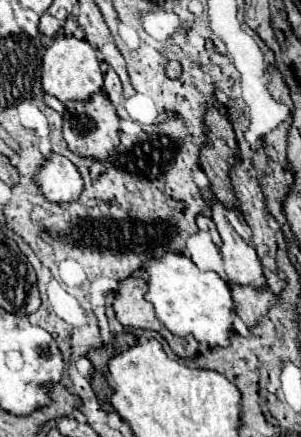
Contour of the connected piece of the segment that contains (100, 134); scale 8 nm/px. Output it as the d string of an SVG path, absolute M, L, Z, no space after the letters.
M103 91L95 93L89 101L67 101L63 121L63 137L69 149L77 155L107 159L109 151L119 143L119 117Z

